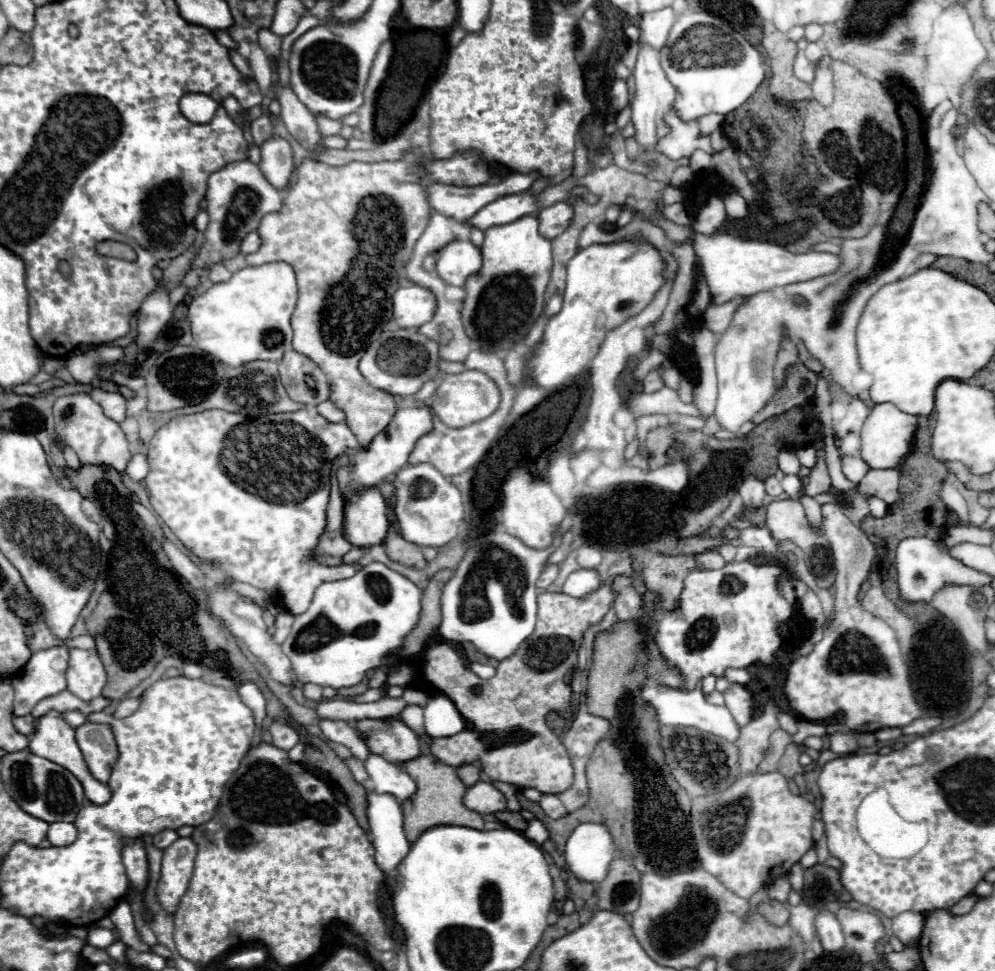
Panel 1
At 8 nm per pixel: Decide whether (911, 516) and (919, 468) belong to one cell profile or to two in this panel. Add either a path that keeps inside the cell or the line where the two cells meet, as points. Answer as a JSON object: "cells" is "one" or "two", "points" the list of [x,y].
{"cells":"one","points":[[924,492]]}

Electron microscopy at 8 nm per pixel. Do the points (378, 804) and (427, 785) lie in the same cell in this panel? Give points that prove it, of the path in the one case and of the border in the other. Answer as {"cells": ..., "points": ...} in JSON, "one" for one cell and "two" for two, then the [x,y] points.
{"cells":"two","points":[[401,804],[403,809],[403,828],[406,837],[408,838],[408,841],[411,844]]}

